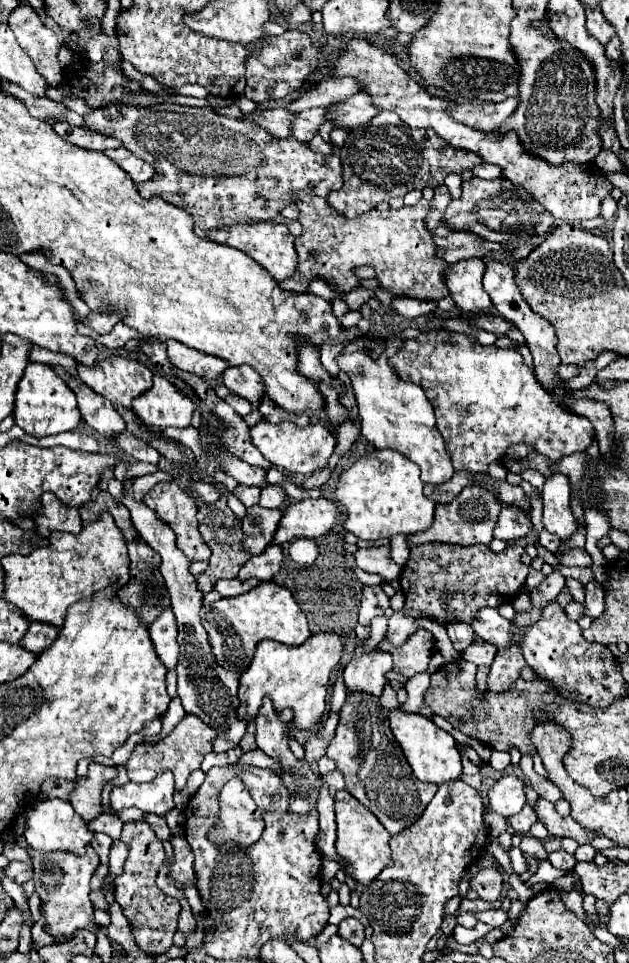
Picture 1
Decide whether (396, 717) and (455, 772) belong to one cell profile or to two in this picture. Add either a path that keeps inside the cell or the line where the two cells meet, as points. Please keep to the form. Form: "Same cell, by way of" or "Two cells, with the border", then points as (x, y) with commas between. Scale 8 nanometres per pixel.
Same cell, by way of (451, 760)

